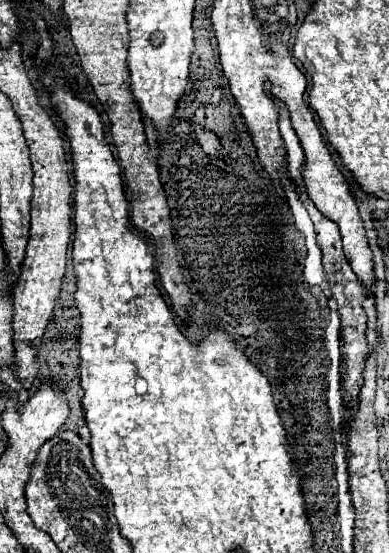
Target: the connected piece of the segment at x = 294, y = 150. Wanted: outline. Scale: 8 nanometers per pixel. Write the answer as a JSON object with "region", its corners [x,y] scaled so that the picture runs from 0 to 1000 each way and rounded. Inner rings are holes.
{"region":[[[712,188],[712,195],[717,195],[717,239],[722,239],[722,253],[733,260],[733,271],[738,271],[738,307],[753,325],[769,325],[779,300],[784,300],[784,275],[779,275],[774,257],[748,228],[738,192]]]}

